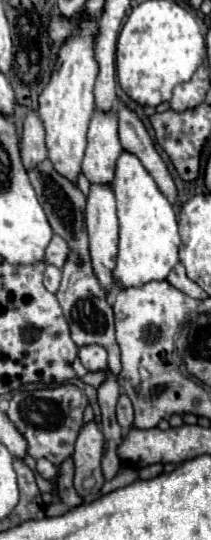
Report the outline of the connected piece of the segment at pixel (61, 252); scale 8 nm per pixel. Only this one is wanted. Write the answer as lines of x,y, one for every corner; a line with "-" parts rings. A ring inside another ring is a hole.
54,236
52,242
46,246
46,252
44,252
44,262
46,264
54,264
58,268
64,266
68,258
68,244
60,238
60,236

